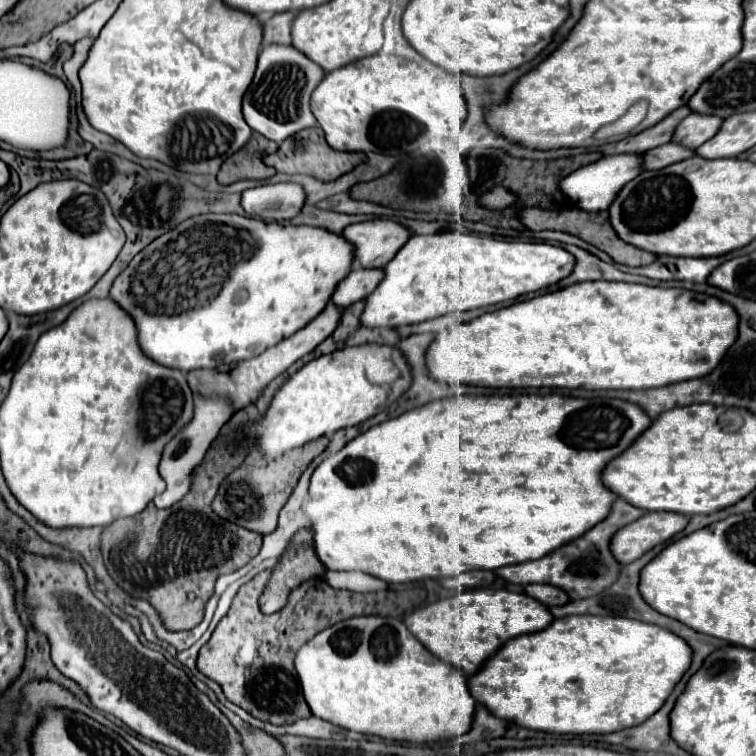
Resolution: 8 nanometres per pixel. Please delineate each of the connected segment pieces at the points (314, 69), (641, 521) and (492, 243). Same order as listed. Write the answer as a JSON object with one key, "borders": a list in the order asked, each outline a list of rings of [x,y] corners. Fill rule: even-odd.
{"borders":[[[[265,46],[259,54],[255,78],[243,96],[245,122],[251,126],[251,130],[277,144],[303,128],[317,126],[317,120],[309,110],[309,96],[323,80],[323,76],[325,72],[293,46]]],[[[647,512],[635,522],[619,528],[611,538],[611,554],[621,564],[629,564],[643,556],[657,544],[673,538],[687,526],[689,518],[683,514],[667,514],[667,512]]],[[[445,230],[431,235],[412,235],[407,244],[393,256],[393,260],[383,268],[385,278],[379,286],[367,296],[365,308],[359,316],[361,326],[365,328],[395,328],[405,324],[425,322],[449,312],[463,312],[475,310],[489,304],[499,304],[507,300],[515,300],[523,294],[537,292],[555,284],[571,274],[573,270],[573,256],[546,242],[524,242],[521,240],[505,240],[493,235],[461,233]]]]}

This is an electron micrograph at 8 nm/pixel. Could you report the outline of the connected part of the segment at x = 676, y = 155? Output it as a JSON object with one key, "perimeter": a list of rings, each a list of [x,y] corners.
{"perimeter":[[[669,142],[669,144],[663,144],[663,146],[657,146],[655,150],[647,150],[647,154],[641,154],[643,158],[643,170],[661,170],[665,166],[671,166],[675,162],[681,162],[683,158],[689,158],[693,156],[695,152],[675,144],[675,142]]]}

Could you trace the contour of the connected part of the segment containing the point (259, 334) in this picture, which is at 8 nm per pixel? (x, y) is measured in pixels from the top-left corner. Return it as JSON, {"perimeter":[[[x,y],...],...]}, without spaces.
{"perimeter":[[[199,214],[195,218],[189,218],[187,222],[181,222],[179,226],[175,226],[175,230],[165,232],[163,236],[155,238],[149,246],[145,246],[133,258],[133,262],[115,278],[109,298],[117,302],[133,318],[137,326],[137,342],[143,354],[147,354],[151,360],[155,360],[161,366],[187,372],[195,368],[211,368],[227,362],[239,362],[243,358],[253,358],[255,354],[263,354],[263,350],[275,346],[275,342],[287,338],[287,334],[295,334],[295,330],[301,330],[323,310],[323,306],[327,306],[337,282],[349,272],[351,262],[353,262],[353,246],[347,244],[347,240],[341,238],[339,234],[327,232],[323,228],[263,222],[263,220],[237,216],[237,214]]]}

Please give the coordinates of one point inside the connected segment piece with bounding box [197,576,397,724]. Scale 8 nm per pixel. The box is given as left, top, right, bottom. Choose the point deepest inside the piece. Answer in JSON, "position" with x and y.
{"position":[250,655]}

